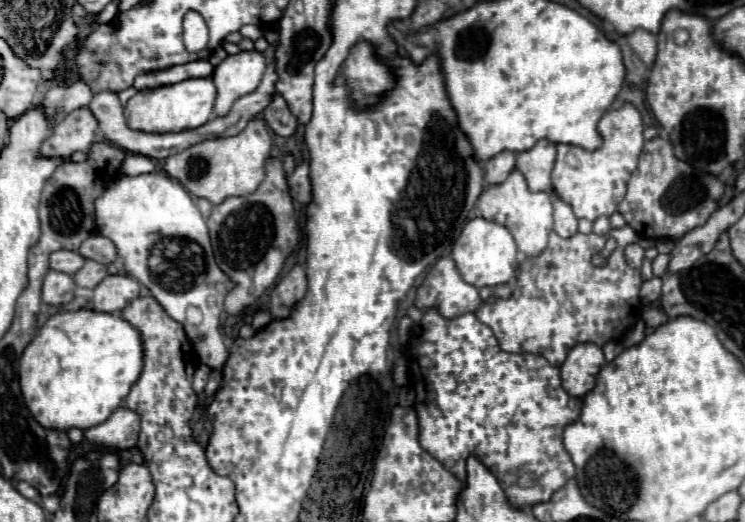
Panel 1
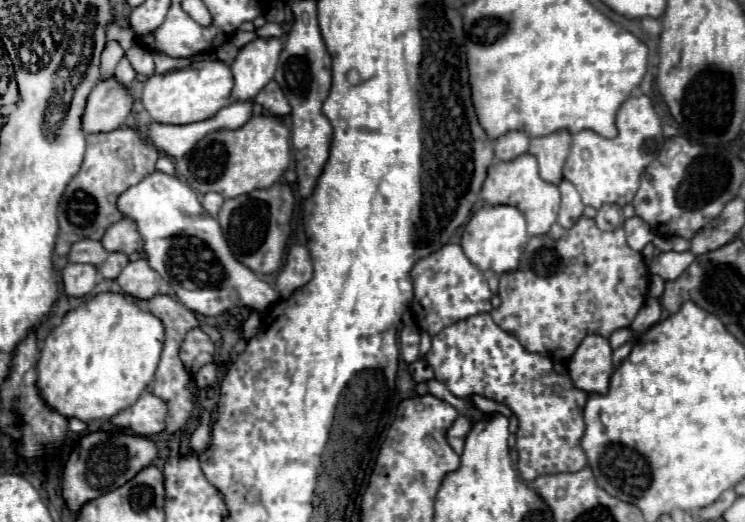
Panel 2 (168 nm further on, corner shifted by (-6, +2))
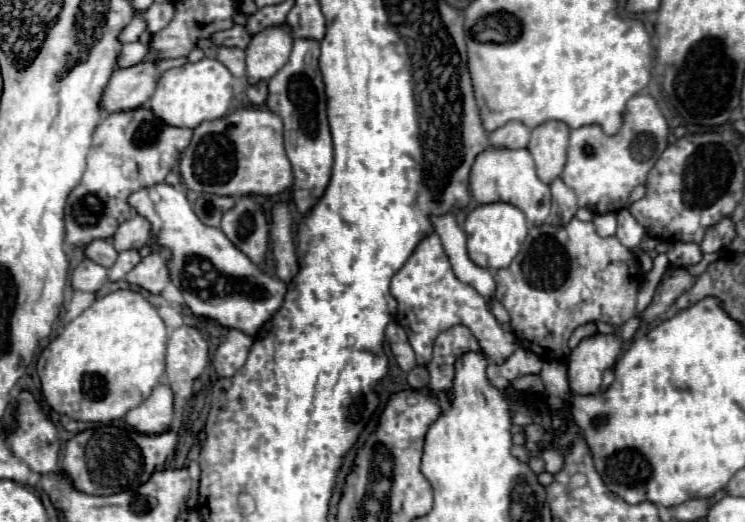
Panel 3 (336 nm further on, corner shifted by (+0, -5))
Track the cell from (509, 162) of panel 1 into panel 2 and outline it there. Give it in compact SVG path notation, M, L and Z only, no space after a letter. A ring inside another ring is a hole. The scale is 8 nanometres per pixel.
M522 131L506 133L504 137L494 141L494 159L496 161L512 161L528 151L530 137Z

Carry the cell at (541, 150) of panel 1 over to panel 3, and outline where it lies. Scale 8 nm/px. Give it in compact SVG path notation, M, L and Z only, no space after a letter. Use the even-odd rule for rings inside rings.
M544 122L532 130L532 138L528 148L534 156L538 178L546 184L556 180L566 164L566 148L568 148L570 128L564 122Z

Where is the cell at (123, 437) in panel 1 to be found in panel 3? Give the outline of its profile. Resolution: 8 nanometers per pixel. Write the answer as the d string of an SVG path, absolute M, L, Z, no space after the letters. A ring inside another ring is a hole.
M158 384L148 400L126 414L126 422L138 432L162 434L174 420L174 392L168 384Z

